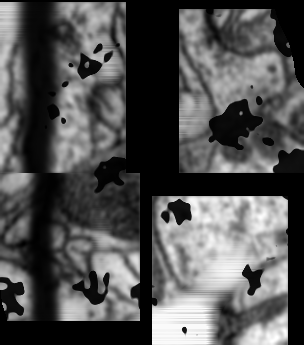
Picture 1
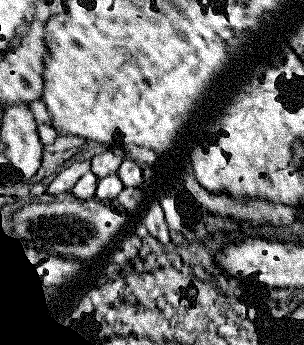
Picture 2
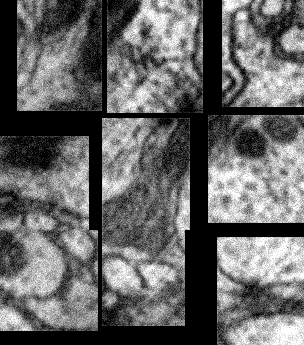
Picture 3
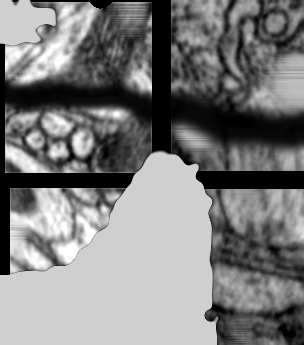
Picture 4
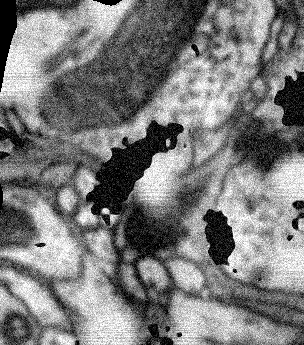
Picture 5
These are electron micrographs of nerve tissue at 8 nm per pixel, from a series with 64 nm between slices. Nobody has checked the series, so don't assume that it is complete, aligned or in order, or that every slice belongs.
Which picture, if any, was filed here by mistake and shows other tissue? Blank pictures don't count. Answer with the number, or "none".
none

